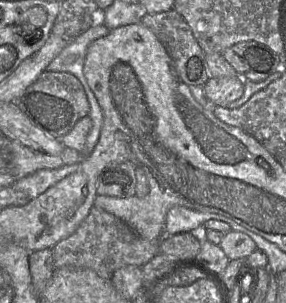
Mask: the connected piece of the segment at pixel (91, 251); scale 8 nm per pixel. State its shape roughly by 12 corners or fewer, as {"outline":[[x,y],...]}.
{"outline":[[93,206],[52,248],[54,268],[111,279],[143,266],[161,239],[142,238]]}

